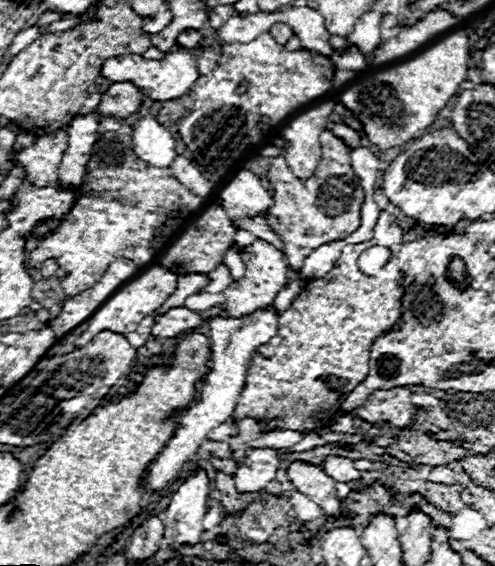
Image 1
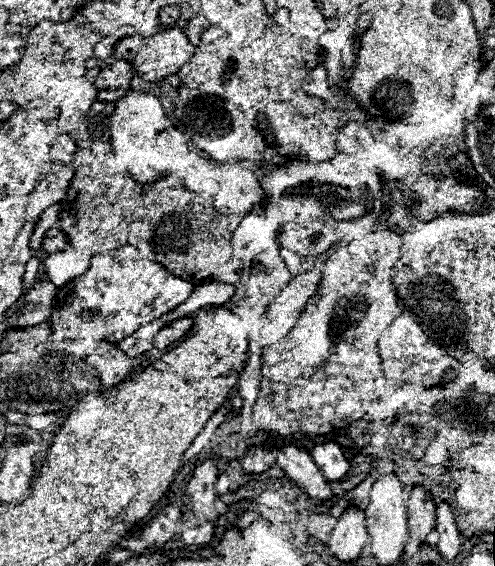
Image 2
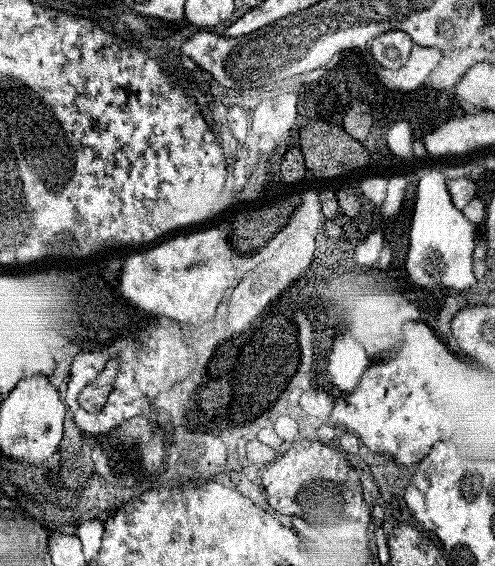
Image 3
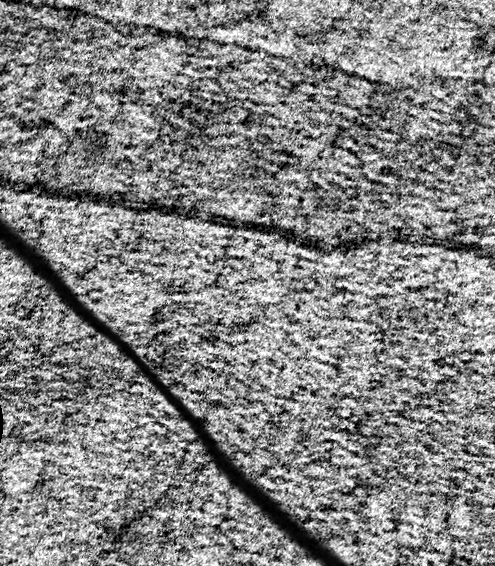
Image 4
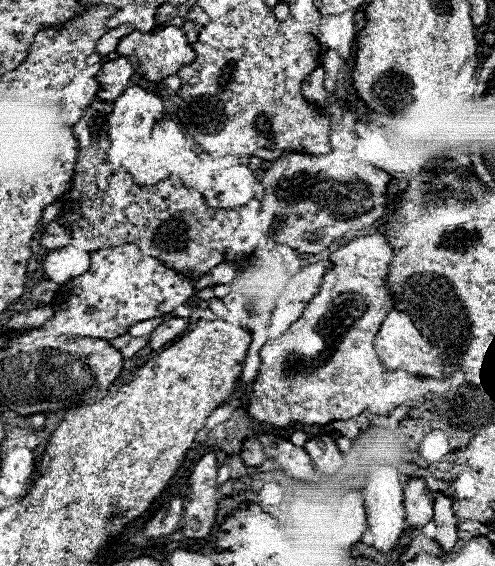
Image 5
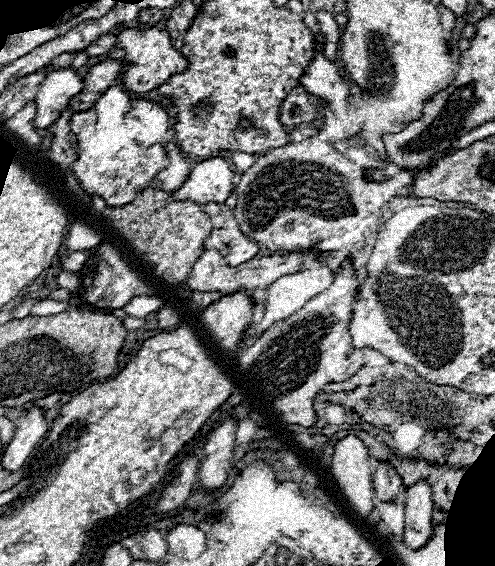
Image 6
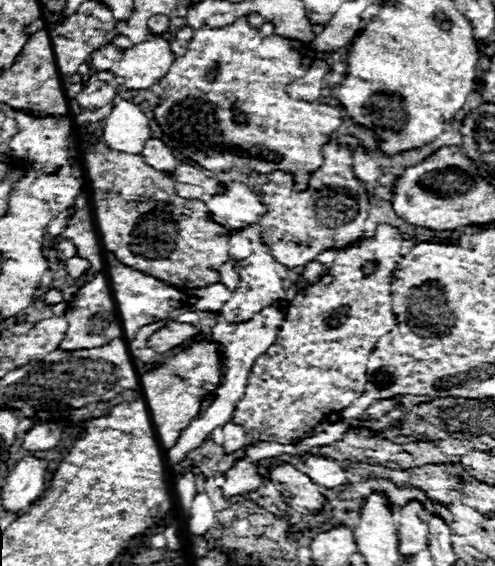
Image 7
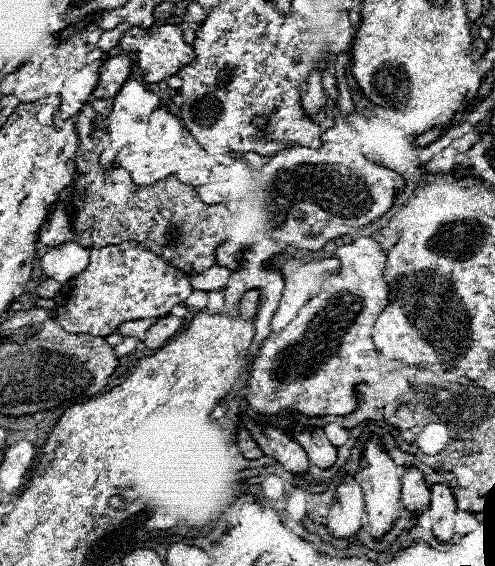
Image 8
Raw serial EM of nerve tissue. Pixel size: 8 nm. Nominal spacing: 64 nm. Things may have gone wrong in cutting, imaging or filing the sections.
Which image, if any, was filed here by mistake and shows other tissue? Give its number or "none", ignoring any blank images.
3

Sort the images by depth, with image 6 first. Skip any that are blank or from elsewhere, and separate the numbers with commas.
6, 8, 5, 2, 4, 7, 1

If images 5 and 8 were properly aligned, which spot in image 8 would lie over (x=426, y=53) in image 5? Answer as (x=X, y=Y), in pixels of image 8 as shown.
(x=426, y=53)

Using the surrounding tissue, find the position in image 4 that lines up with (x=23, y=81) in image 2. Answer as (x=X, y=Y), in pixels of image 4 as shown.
(x=15, y=90)

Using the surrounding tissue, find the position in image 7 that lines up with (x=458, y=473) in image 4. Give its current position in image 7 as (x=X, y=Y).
(x=460, y=467)

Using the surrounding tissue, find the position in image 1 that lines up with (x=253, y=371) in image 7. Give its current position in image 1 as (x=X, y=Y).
(x=257, y=359)

